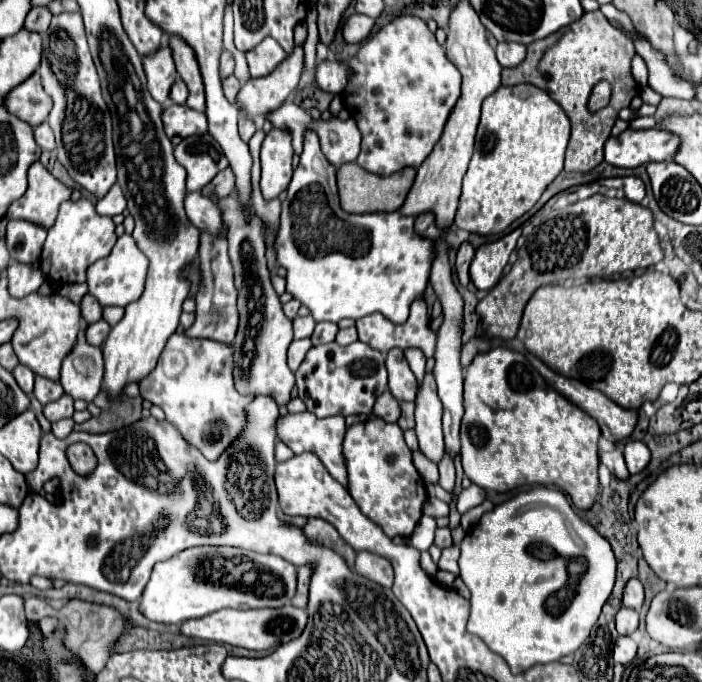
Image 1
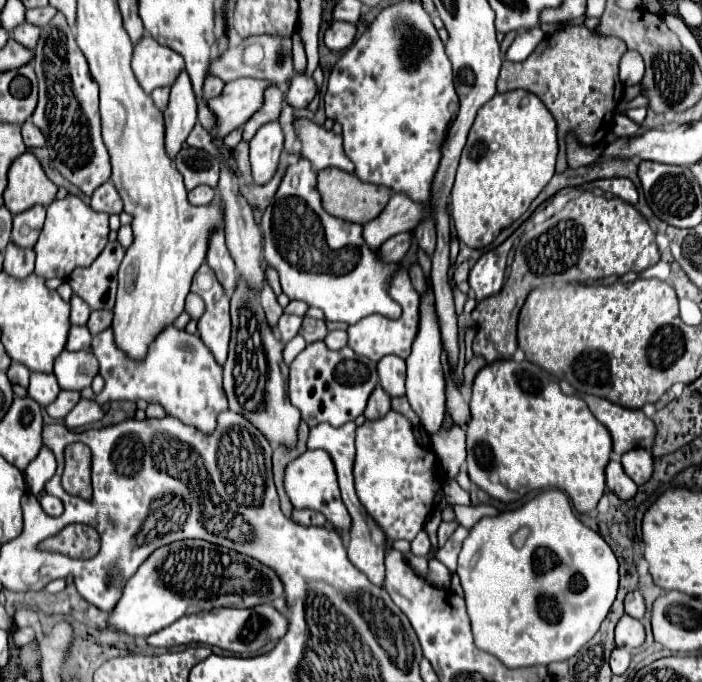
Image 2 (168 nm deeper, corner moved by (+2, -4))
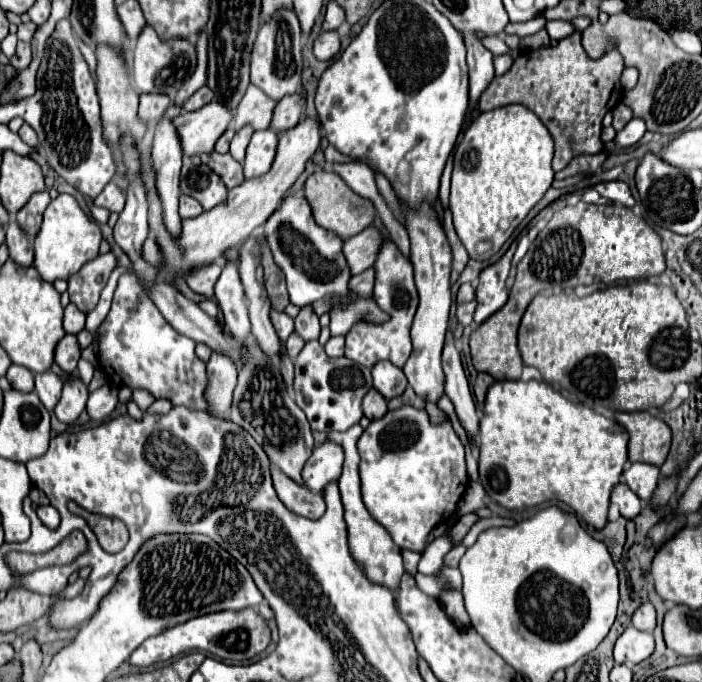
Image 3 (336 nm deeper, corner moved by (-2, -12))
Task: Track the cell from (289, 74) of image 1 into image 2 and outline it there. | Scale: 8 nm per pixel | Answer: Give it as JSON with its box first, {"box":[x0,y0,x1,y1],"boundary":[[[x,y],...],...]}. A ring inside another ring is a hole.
{"box":[207,78,267,138],"boundary":[[[239,78],[227,82],[217,98],[207,100],[207,106],[217,122],[215,130],[219,138],[243,126],[253,116],[253,112],[261,108],[265,88],[267,88],[265,80]]]}

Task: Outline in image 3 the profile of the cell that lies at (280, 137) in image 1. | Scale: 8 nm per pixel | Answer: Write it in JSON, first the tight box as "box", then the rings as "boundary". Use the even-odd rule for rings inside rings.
{"box":[243,130,279,178],"boundary":[[[257,130],[249,142],[247,156],[243,162],[245,178],[263,176],[267,168],[271,168],[271,160],[275,160],[275,144],[279,136],[273,130]]]}

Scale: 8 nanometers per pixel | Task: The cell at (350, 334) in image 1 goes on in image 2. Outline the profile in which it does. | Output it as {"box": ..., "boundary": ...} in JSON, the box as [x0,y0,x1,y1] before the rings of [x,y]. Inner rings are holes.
{"box":[323,330,347,350],"boundary":[[[335,330],[329,332],[329,336],[323,340],[329,350],[341,350],[347,346],[347,332],[345,330]]]}

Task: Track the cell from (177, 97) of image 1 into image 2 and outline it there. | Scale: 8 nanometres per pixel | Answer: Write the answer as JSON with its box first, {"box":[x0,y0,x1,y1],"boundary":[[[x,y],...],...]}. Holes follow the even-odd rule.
{"box":[151,88,169,112],"boundary":[[[155,88],[155,92],[151,92],[153,104],[163,112],[163,108],[167,108],[167,96],[169,96],[169,88]]]}

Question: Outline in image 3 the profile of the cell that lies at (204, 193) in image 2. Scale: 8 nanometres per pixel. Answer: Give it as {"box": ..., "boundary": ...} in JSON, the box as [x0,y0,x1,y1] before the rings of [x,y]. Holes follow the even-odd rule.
{"box":[179,196,203,218],"boundary":[[[181,196],[181,200],[179,200],[179,214],[181,214],[181,218],[195,218],[201,212],[203,212],[203,206],[195,198]]]}

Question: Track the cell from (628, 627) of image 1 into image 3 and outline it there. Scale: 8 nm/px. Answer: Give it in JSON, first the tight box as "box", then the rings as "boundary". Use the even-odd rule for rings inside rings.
{"box":[615,626,655,666],"boundary":[[[629,626],[619,638],[617,638],[617,644],[615,644],[615,662],[617,664],[627,664],[627,666],[633,666],[633,664],[639,664],[641,660],[649,658],[651,652],[655,648],[655,642],[653,642],[653,634],[649,632],[639,632],[637,628]]]}

